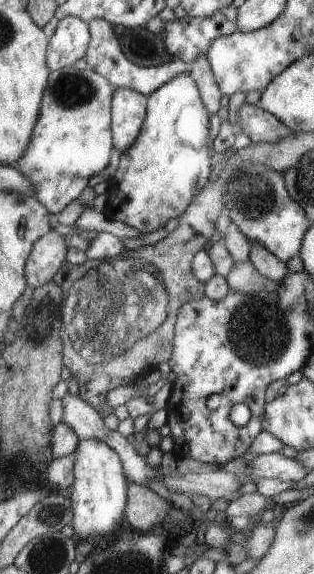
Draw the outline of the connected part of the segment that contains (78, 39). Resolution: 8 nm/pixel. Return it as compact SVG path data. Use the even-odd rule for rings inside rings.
M75 16L59 21L49 45L48 66L57 71L77 65L91 42L90 25Z

